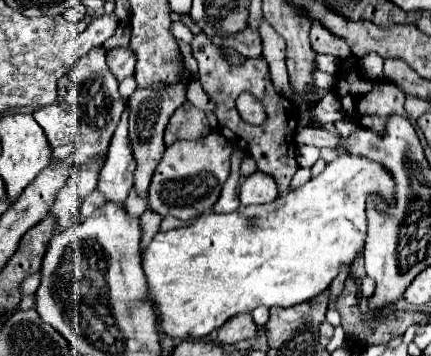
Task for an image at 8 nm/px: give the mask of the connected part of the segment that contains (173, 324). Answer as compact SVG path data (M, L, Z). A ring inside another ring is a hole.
M342 151L334 161L326 163L324 171L310 179L306 185L302 185L294 191L280 195L276 201L272 203L264 203L264 205L240 205L234 213L228 215L218 215L218 213L206 213L202 217L198 217L194 223L190 223L188 227L180 227L180 229L170 229L166 233L156 233L156 237L152 239L152 243L148 245L148 249L142 255L142 267L148 279L148 299L158 303L160 309L160 317L162 317L162 329L166 335L174 337L174 339L188 339L190 337L202 337L212 333L214 329L222 327L230 317L240 315L240 313L250 313L256 309L256 305L266 305L266 307L292 307L298 303L304 303L316 295L320 295L332 281L334 277L340 273L342 265L354 267L354 263L360 257L360 251L364 249L364 241L366 241L366 197L368 195L378 195L386 205L394 205L394 179L392 175L378 161L370 161L366 157L358 157L358 155L350 155L346 151Z

